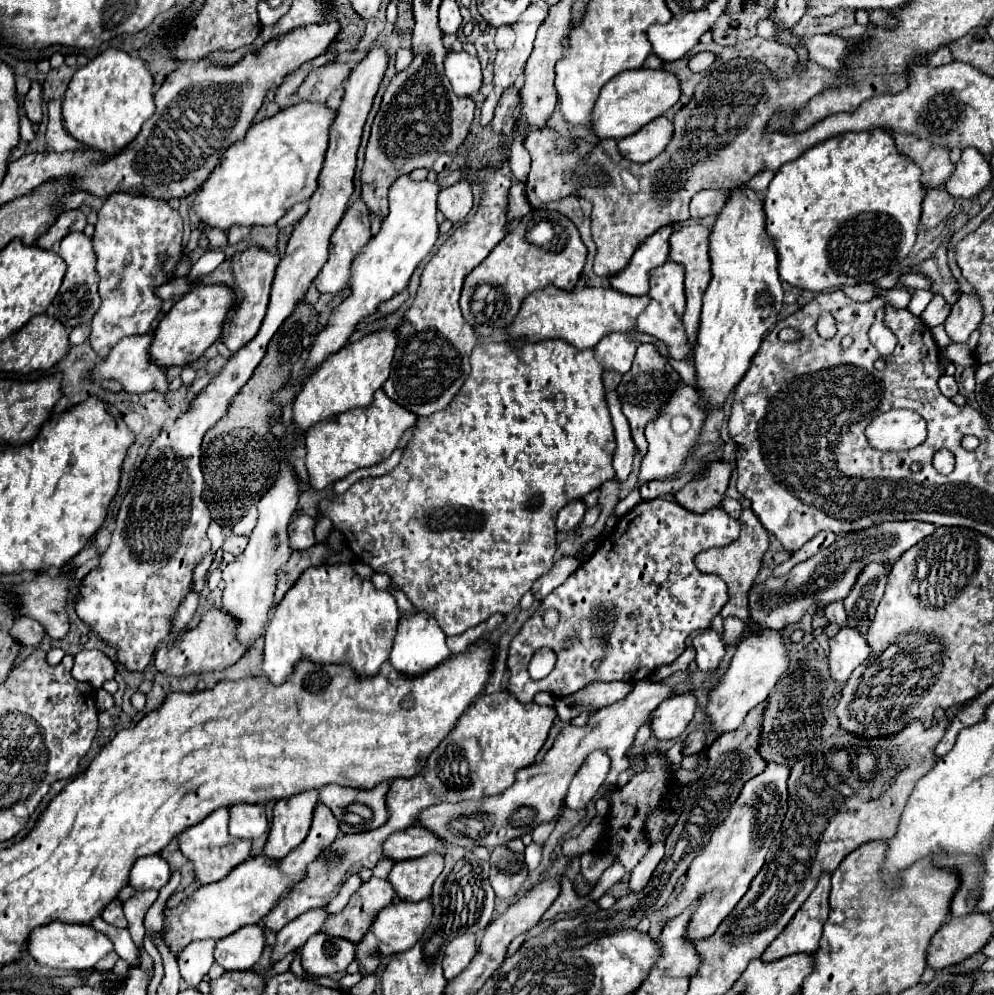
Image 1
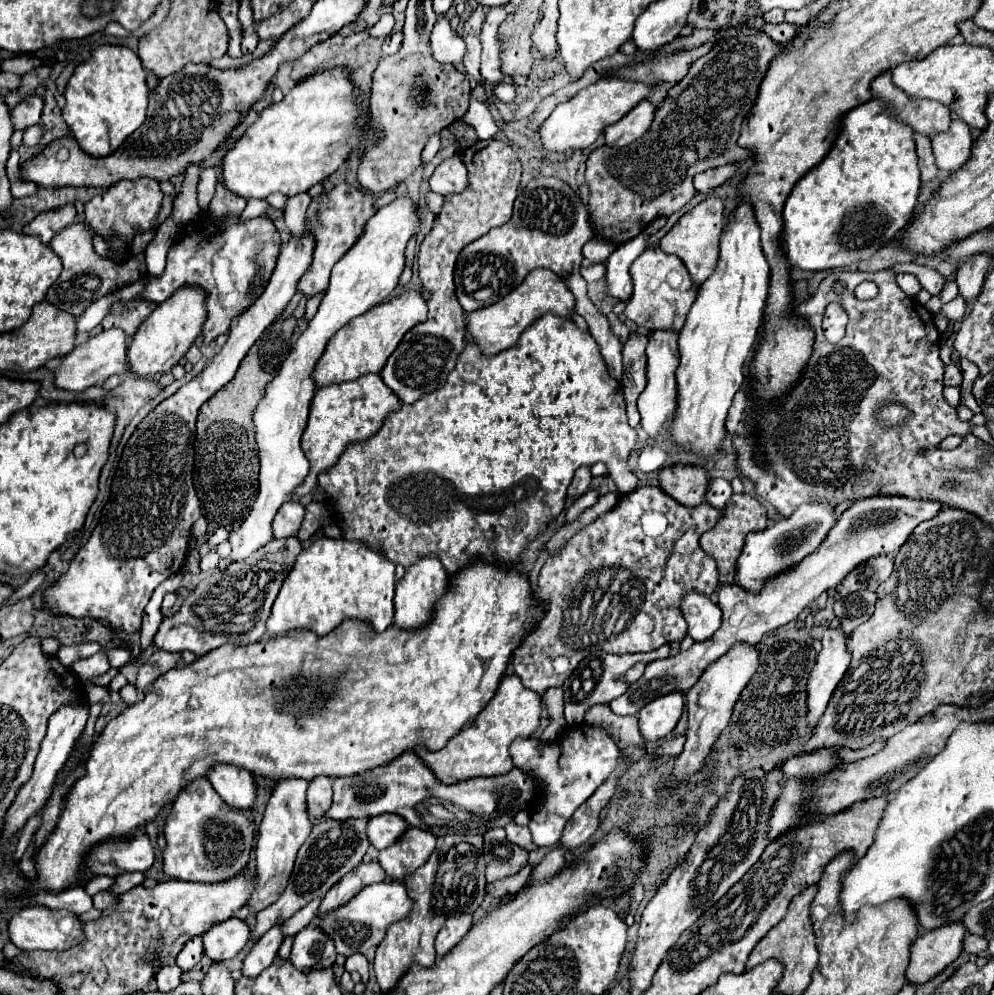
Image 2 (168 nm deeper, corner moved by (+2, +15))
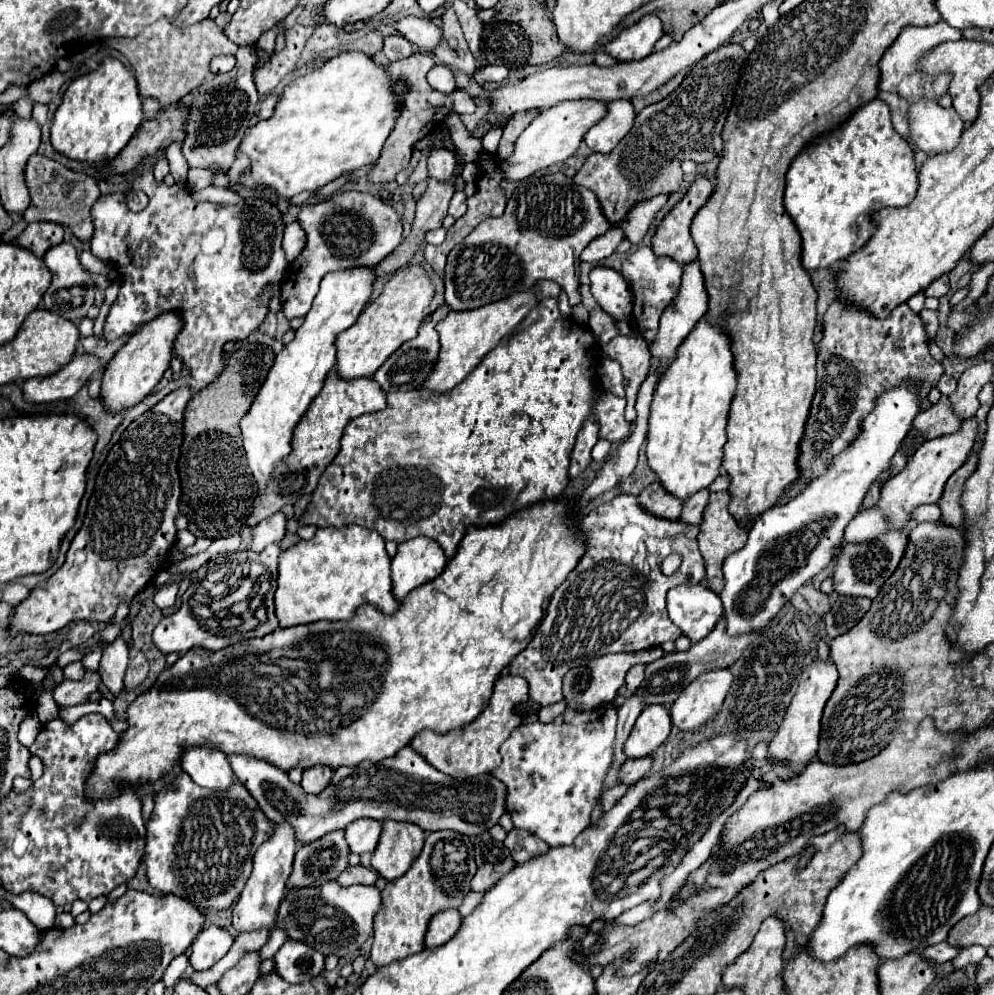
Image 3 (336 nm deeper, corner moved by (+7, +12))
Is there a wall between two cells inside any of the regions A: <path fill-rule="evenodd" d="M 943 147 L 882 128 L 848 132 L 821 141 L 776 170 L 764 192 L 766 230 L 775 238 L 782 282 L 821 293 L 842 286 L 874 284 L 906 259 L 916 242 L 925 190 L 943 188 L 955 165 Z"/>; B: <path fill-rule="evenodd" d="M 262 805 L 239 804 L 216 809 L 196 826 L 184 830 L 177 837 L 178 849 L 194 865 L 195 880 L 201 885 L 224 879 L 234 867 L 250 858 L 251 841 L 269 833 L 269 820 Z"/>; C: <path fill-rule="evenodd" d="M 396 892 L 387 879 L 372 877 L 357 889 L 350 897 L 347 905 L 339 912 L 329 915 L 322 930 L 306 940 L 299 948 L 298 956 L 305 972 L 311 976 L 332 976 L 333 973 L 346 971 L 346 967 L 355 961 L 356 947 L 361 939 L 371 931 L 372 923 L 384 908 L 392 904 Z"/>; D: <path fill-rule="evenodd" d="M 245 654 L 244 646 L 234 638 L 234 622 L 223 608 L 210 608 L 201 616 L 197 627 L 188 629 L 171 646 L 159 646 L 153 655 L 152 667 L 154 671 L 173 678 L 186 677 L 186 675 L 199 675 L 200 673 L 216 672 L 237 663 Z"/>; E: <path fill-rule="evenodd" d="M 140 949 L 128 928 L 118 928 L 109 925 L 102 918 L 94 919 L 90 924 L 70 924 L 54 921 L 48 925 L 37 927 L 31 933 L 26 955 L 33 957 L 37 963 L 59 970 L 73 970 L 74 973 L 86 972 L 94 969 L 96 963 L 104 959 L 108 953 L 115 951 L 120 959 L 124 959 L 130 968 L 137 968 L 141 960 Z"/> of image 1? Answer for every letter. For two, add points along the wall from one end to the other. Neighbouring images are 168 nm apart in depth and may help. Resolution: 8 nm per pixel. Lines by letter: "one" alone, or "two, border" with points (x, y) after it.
A: two, border (891, 132), (897, 150), (919, 168), (919, 179), (924, 190)
B: two, border (229, 808), (228, 831), (237, 838), (250, 841)
C: two, border (320, 930), (333, 936), (346, 938), (354, 944)
D: one
E: two, border (88, 924), (105, 932), (110, 937), (114, 950)

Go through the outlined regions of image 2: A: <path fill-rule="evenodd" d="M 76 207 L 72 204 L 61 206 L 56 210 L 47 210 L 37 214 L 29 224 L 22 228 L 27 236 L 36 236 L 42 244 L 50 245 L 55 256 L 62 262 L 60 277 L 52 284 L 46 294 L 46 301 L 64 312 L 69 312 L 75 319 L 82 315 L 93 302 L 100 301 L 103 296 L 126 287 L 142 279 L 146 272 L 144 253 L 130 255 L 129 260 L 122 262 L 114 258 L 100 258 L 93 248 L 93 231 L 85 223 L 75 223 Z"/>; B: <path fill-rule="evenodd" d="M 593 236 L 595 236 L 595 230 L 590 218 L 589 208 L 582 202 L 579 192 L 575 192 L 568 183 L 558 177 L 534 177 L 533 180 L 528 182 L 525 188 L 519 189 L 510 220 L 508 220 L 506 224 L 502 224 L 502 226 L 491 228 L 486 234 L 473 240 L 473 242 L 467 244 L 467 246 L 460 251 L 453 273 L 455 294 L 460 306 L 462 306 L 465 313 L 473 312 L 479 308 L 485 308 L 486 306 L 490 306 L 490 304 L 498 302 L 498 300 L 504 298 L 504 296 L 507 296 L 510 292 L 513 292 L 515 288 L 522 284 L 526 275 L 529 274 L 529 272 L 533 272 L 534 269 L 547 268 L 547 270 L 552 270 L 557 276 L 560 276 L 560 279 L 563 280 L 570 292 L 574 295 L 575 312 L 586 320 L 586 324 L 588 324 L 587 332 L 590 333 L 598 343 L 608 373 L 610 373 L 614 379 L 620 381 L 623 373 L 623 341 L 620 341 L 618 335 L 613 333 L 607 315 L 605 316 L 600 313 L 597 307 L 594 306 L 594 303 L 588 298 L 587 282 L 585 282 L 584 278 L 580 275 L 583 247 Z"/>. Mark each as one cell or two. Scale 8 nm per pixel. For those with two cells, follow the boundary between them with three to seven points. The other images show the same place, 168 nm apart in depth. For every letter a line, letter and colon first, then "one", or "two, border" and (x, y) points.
A: two, border (74, 223), (59, 231), (50, 240), (50, 244)
B: one

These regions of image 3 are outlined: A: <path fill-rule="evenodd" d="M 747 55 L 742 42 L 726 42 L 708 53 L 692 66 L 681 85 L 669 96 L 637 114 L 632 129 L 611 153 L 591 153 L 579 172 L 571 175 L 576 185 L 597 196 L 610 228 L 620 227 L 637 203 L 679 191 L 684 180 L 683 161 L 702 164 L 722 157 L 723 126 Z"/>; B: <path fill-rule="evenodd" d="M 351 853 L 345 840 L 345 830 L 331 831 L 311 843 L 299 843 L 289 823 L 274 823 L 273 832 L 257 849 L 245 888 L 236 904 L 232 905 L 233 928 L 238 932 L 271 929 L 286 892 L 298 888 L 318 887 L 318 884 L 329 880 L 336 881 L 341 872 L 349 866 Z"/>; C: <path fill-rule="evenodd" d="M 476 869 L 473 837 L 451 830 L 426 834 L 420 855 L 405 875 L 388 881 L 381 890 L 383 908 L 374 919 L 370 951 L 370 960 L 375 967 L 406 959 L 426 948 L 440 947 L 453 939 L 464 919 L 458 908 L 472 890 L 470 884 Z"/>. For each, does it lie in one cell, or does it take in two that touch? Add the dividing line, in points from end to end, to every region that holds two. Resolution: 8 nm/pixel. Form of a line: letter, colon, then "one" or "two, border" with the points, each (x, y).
A: one
B: two, border (299, 843), (294, 853), (290, 875), (285, 883), (286, 891)
C: two, border (457, 909), (447, 908), (441, 910), (428, 922), (428, 927), (424, 934), (425, 948)

